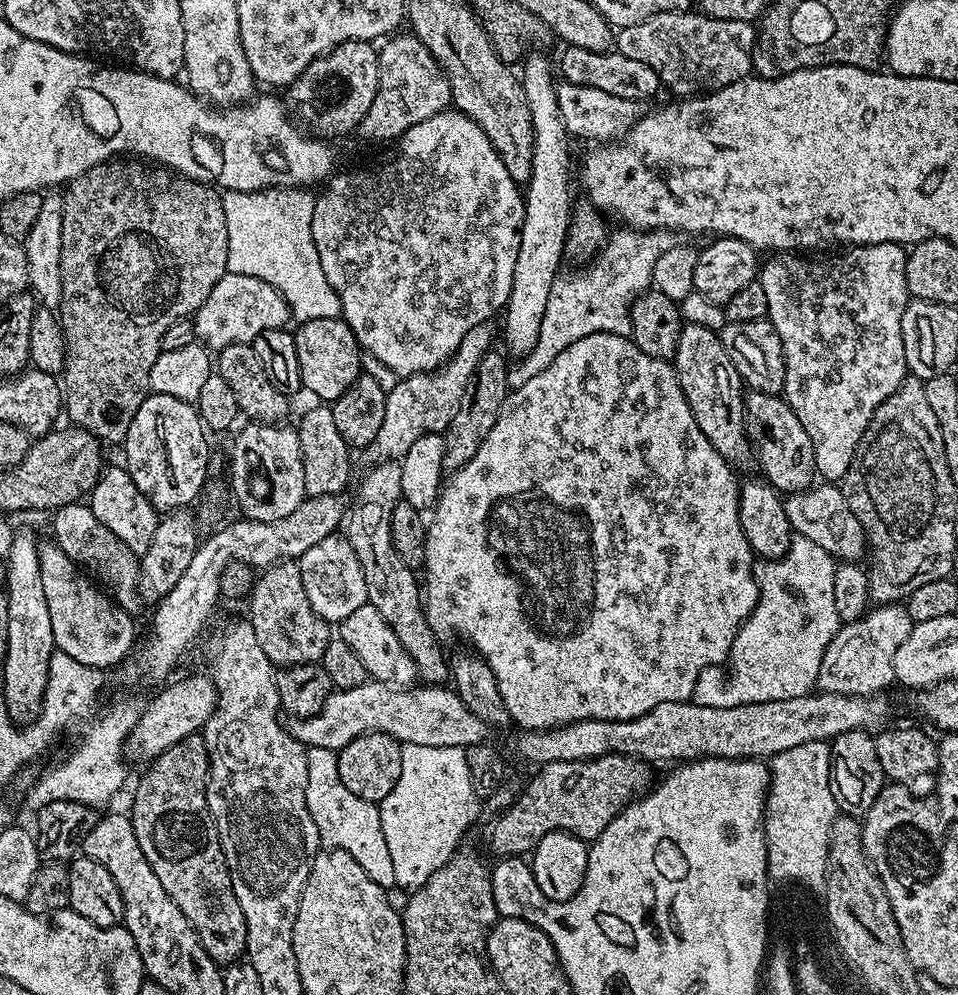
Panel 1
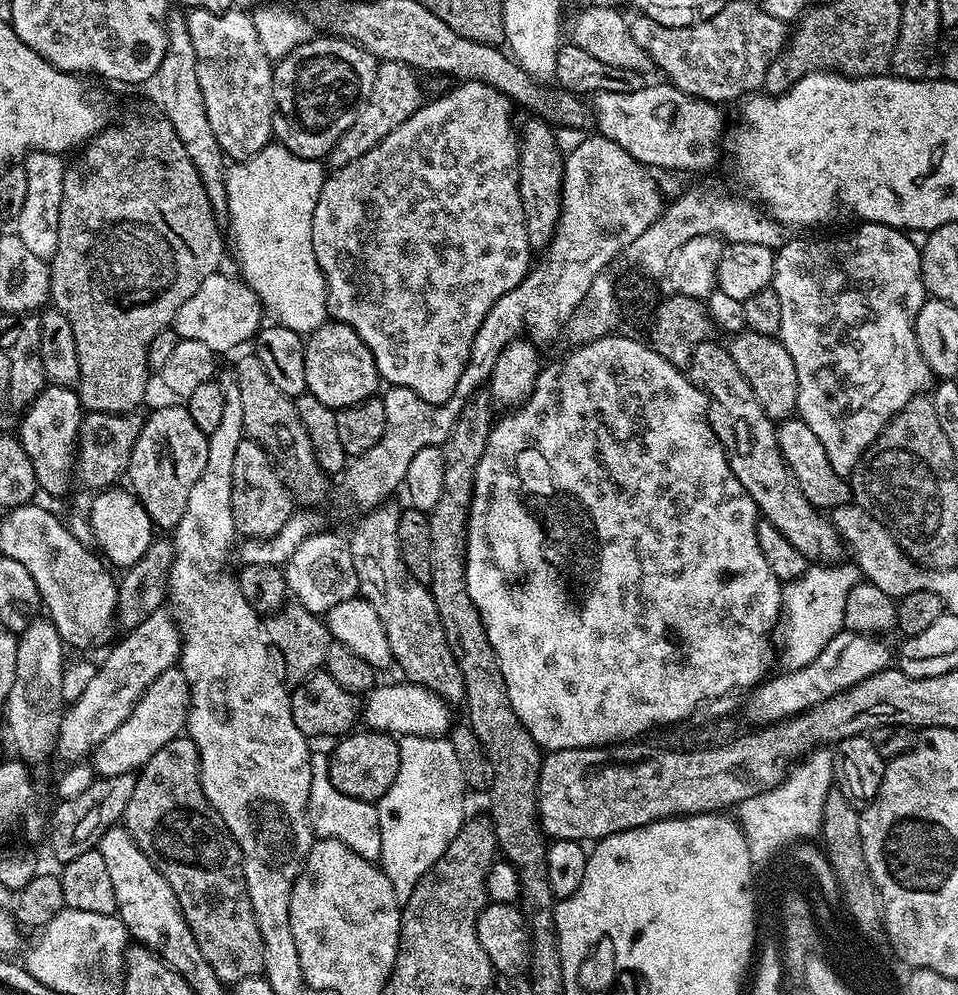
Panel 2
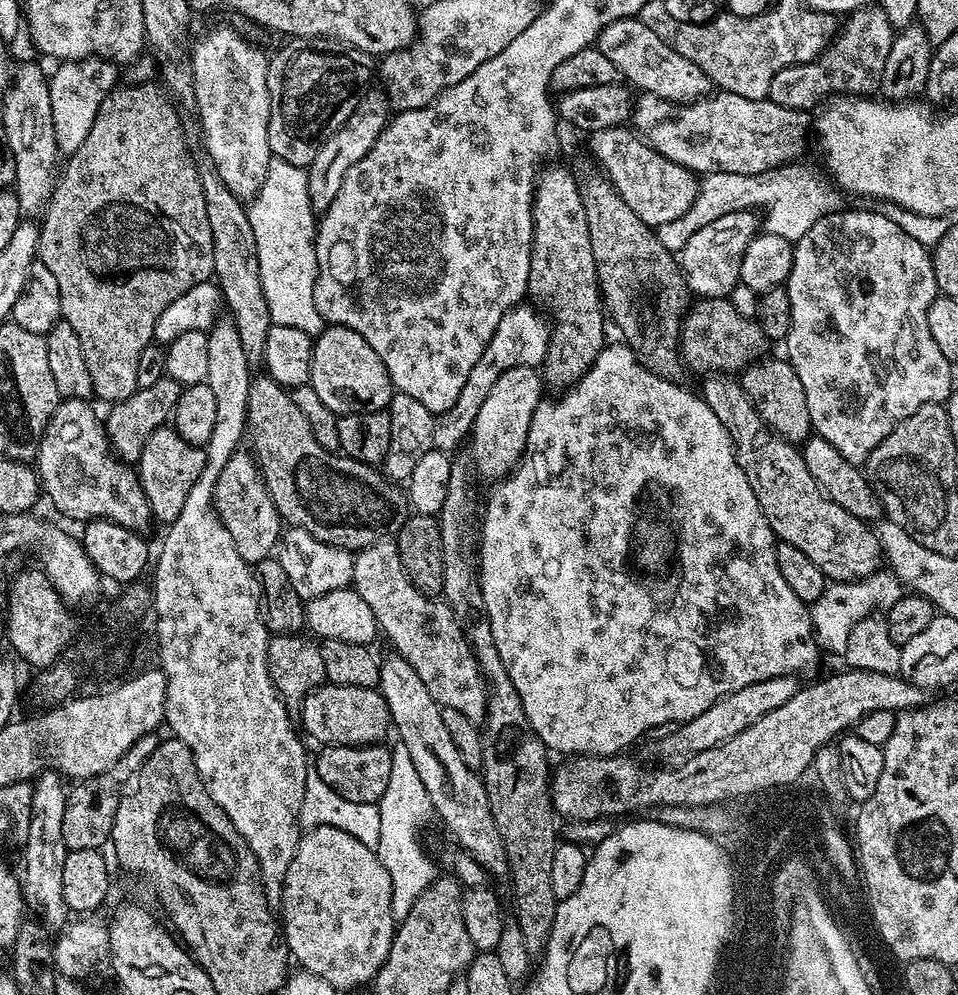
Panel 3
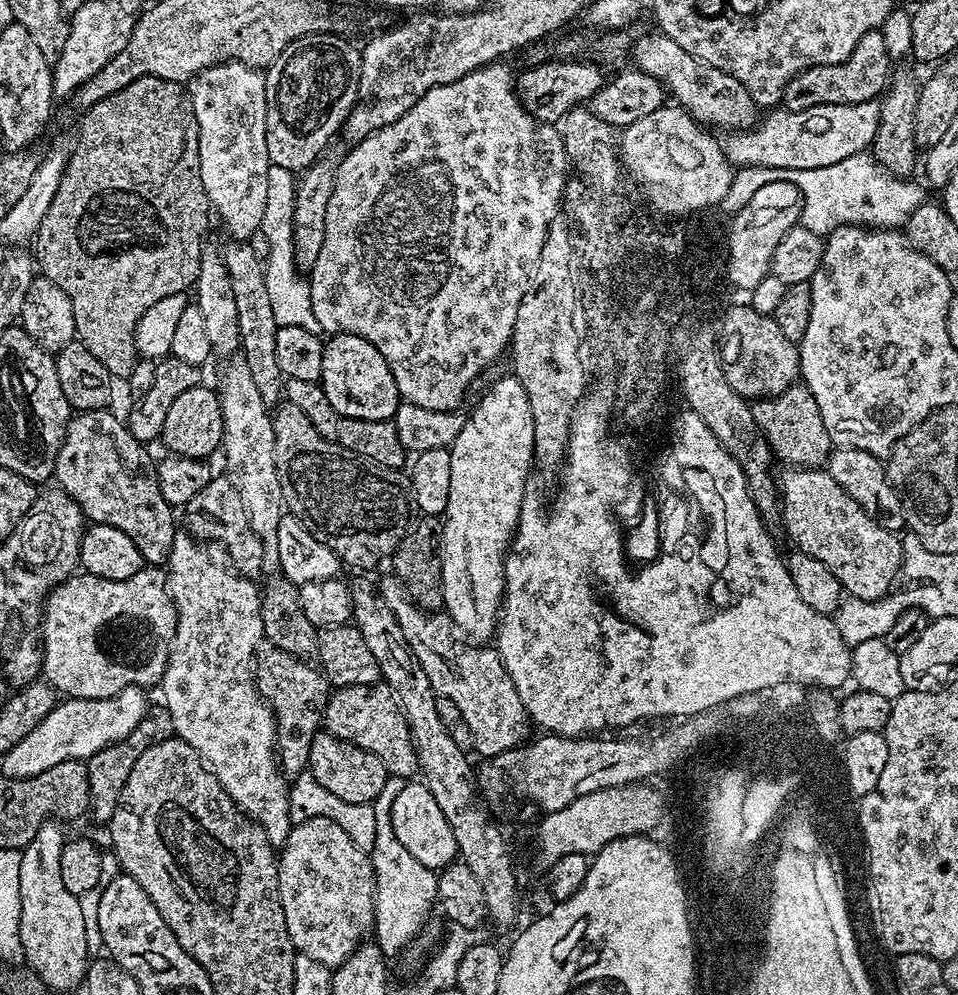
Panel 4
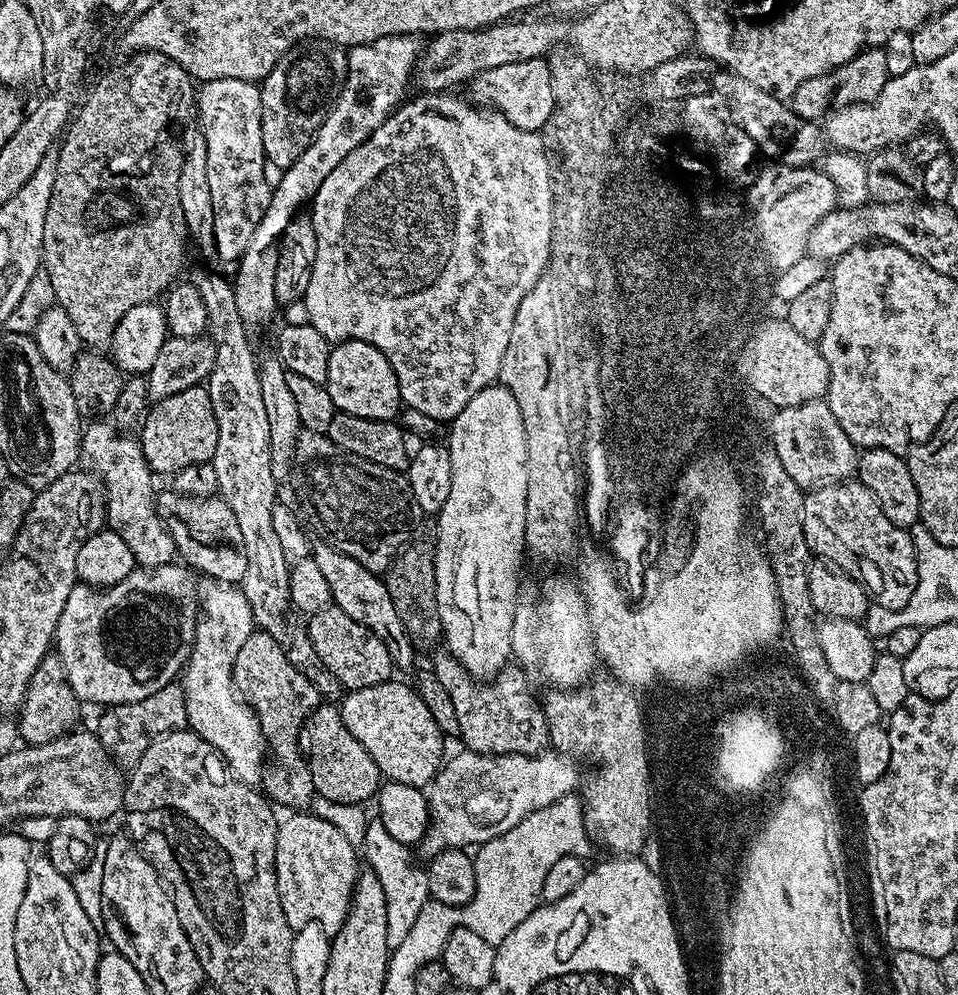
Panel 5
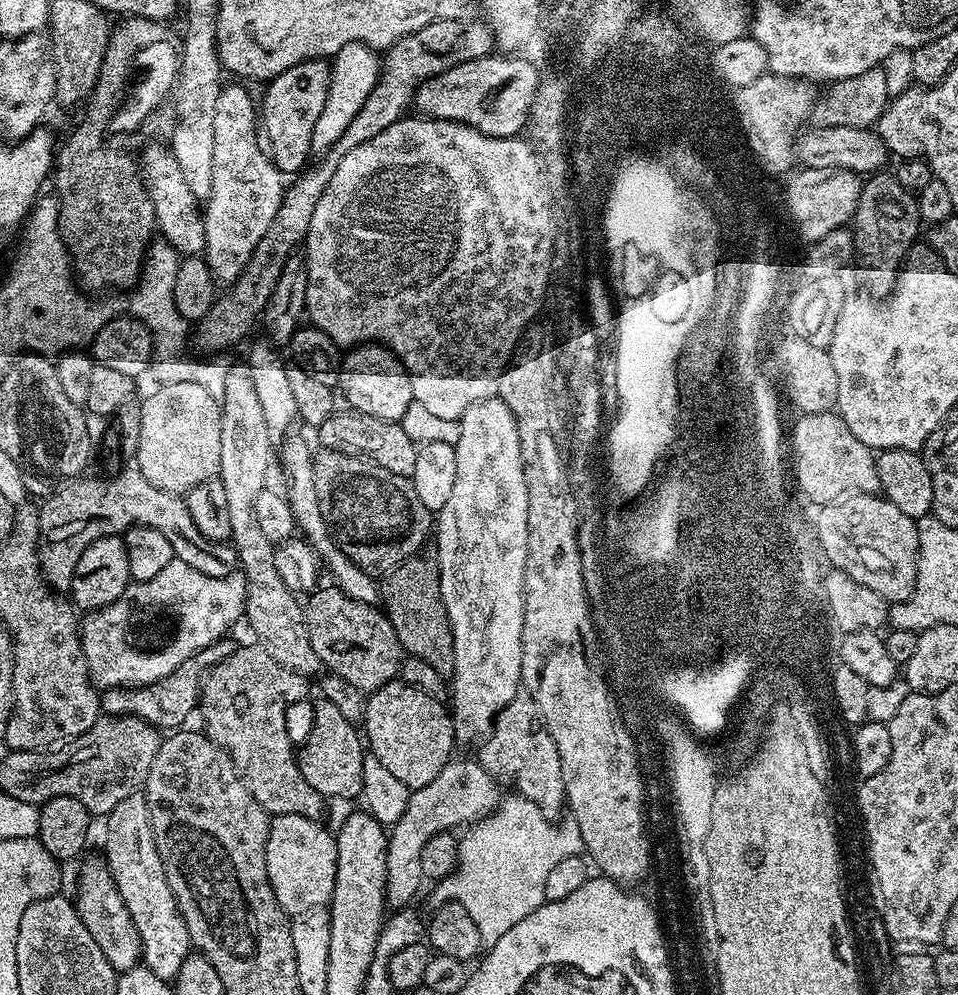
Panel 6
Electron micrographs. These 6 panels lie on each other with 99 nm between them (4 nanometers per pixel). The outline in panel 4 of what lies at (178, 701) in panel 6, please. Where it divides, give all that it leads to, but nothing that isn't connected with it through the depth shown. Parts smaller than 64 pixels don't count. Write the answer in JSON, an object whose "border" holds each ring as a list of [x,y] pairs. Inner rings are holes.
{"border":[[[156,706],[142,718],[138,726],[125,740],[110,744],[86,761],[88,781],[90,782],[90,802],[88,812],[98,823],[107,825],[118,806],[118,798],[122,794],[122,786],[126,786],[126,778],[130,778],[130,770],[134,770],[134,762],[142,758],[142,754],[151,744],[157,744],[173,735],[172,719],[162,706]]]}

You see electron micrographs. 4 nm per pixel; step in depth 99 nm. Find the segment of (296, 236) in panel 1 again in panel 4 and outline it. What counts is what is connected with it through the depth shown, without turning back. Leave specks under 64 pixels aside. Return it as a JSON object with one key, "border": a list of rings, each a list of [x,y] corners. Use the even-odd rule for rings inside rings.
{"border":[[[269,164],[266,174],[266,214],[262,214],[259,235],[268,243],[268,257],[263,257],[264,281],[270,294],[270,307],[280,326],[302,326],[302,330],[321,331],[312,309],[312,286],[304,280],[294,258],[294,194],[297,177],[290,170]]]}

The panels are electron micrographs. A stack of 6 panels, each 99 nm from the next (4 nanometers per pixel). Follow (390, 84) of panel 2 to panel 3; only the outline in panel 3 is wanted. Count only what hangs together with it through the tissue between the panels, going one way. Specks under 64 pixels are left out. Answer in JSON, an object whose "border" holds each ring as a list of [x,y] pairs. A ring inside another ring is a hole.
{"border":[[[369,90],[358,102],[358,106],[354,106],[354,114],[350,114],[350,118],[346,118],[346,122],[342,122],[342,126],[338,126],[338,130],[334,130],[334,134],[330,134],[330,138],[326,138],[326,142],[322,142],[322,150],[318,150],[318,154],[314,154],[314,162],[310,162],[306,169],[308,173],[306,186],[314,213],[322,214],[328,209],[330,202],[334,202],[334,198],[338,198],[338,190],[342,190],[342,182],[346,178],[350,166],[354,166],[354,162],[362,162],[362,158],[366,158],[366,154],[370,154],[370,146],[374,146],[374,142],[378,142],[389,119],[390,105],[387,95],[380,90],[377,92]]]}

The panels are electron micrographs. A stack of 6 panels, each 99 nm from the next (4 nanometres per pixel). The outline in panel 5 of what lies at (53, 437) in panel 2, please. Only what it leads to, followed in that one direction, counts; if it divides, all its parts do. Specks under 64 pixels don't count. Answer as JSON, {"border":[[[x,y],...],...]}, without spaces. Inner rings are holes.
{"border":[[[92,422],[83,429],[80,437],[80,454],[89,473],[102,481],[106,493],[106,524],[134,554],[141,568],[157,568],[173,563],[178,553],[174,538],[166,530],[156,509],[157,493],[152,492],[154,473],[140,449],[139,439],[117,430],[108,422]]]}

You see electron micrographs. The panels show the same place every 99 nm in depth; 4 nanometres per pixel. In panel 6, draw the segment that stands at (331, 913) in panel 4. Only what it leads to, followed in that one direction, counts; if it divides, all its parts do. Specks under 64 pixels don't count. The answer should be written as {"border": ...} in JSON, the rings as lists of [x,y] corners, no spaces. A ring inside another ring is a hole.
{"border":[[[298,814],[272,816],[268,825],[266,874],[278,898],[278,906],[282,906],[289,917],[300,916],[311,908],[323,908],[331,901],[338,870],[338,850],[335,835],[322,825],[320,820]]]}

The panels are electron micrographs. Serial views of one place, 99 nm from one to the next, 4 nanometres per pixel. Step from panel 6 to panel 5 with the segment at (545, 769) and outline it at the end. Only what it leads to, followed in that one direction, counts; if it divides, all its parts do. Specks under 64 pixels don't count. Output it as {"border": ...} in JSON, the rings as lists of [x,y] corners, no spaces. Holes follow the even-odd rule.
{"border":[[[443,654],[430,664],[438,682],[446,686],[450,698],[454,698],[454,714],[458,714],[459,739],[470,752],[483,752],[493,756],[515,754],[535,756],[549,747],[548,723],[539,699],[532,697],[524,681],[525,669],[519,666],[503,668],[493,679],[477,682],[450,654]]]}

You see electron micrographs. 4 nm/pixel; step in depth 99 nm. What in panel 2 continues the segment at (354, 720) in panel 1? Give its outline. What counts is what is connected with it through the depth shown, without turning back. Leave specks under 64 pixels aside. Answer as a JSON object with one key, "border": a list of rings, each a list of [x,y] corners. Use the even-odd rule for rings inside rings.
{"border":[[[381,683],[367,693],[362,704],[363,727],[374,732],[386,732],[397,738],[402,736],[443,737],[454,724],[453,709],[448,701],[438,694],[426,690],[420,684],[403,683]]]}

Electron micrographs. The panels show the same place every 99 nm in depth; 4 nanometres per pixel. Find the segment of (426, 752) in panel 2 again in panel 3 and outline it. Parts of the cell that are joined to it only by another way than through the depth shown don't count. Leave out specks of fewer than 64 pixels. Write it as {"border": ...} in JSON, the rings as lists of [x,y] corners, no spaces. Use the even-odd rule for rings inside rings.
{"border":[[[397,743],[391,749],[392,765],[390,766],[390,782],[386,785],[386,794],[380,799],[382,814],[382,838],[378,838],[375,853],[382,866],[386,866],[386,874],[390,874],[392,897],[390,910],[392,917],[401,922],[414,906],[414,902],[431,886],[438,876],[436,864],[424,853],[420,845],[420,823],[424,815],[432,812],[432,803],[426,794],[426,786],[422,786],[422,778],[418,778],[418,770],[414,770],[414,762],[410,762],[410,754],[406,746]]]}

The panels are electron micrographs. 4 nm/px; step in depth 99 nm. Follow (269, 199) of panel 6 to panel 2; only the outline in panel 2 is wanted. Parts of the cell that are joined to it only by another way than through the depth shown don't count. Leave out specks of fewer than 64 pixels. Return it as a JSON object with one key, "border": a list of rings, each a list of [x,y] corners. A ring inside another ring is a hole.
{"border":[[[194,8],[186,19],[194,54],[198,54],[198,86],[202,86],[210,130],[214,130],[214,138],[218,138],[218,146],[229,161],[249,160],[273,139],[273,61],[262,50],[258,30],[254,30],[247,11],[212,12],[208,8]]]}

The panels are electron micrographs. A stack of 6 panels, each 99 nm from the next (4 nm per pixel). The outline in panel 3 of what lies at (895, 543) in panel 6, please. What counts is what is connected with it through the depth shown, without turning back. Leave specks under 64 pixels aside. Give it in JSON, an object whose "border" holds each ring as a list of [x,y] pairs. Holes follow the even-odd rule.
{"border":[[[708,374],[704,380],[702,395],[704,400],[718,414],[718,422],[726,426],[726,430],[732,439],[732,447],[736,453],[738,466],[746,474],[746,482],[750,482],[750,490],[754,490],[754,498],[758,498],[758,506],[762,506],[762,514],[766,522],[772,528],[777,541],[798,546],[818,570],[829,581],[861,580],[870,574],[874,574],[881,567],[882,553],[880,543],[875,531],[865,521],[859,520],[850,510],[842,510],[838,502],[834,502],[829,496],[824,495],[823,490],[810,478],[810,470],[806,470],[804,453],[795,444],[777,436],[763,420],[760,419],[758,410],[752,404],[752,399],[744,393],[744,388],[739,379],[732,374]]]}

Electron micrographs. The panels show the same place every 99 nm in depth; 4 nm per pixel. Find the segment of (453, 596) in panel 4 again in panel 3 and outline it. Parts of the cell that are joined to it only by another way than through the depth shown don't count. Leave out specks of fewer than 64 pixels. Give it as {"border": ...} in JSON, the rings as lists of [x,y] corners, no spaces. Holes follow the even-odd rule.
{"border":[[[514,366],[506,370],[490,386],[490,394],[486,394],[486,402],[482,402],[482,410],[478,410],[478,418],[472,424],[470,445],[471,459],[481,477],[488,482],[499,482],[516,466],[516,461],[524,452],[526,434],[530,430],[530,418],[534,418],[534,410],[539,406],[542,393],[542,376],[537,369],[526,366]]]}

